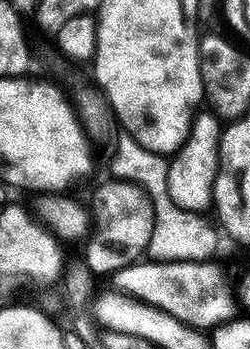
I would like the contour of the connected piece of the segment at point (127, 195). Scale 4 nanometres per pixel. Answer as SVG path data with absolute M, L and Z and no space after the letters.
M107 179L89 200L93 230L90 232L83 251L83 258L96 275L116 271L136 262L149 247L149 235L153 235L153 203L149 195L131 181Z

